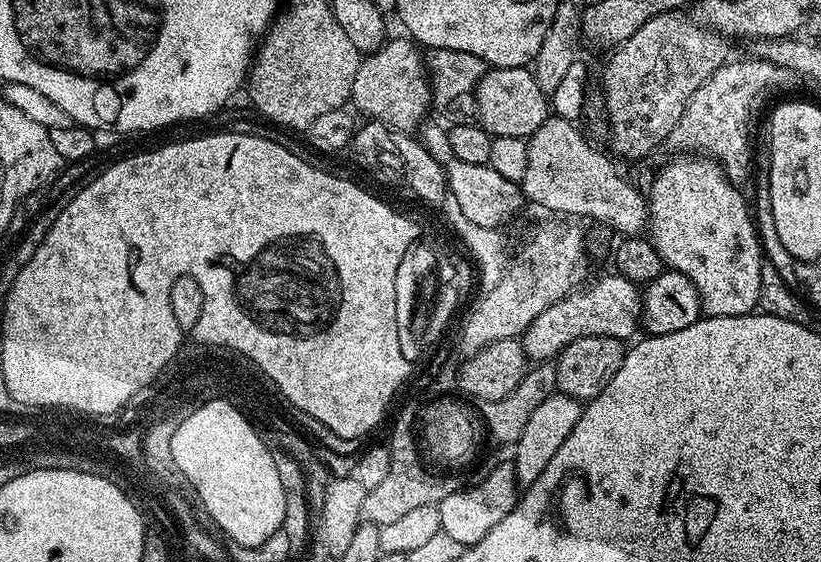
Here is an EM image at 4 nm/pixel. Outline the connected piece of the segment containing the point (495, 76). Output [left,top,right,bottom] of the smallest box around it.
[475,67,550,138]

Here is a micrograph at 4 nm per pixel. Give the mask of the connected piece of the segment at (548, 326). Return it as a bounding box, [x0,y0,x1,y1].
[522,274,642,361]

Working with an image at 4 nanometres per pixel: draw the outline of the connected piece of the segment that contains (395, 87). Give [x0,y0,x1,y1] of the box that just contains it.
[351,34,432,133]

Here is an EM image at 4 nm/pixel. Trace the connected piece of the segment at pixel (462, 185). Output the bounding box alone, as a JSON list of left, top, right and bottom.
[420,122,526,230]

